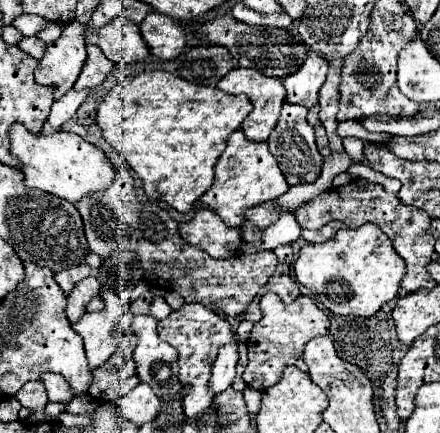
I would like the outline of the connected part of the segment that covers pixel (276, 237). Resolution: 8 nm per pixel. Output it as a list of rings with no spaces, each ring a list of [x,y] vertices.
[[[291,212],[291,214],[287,214],[287,216],[283,214],[283,216],[279,216],[277,222],[273,222],[269,228],[263,230],[263,234],[261,234],[261,244],[259,244],[259,246],[253,246],[253,244],[243,242],[243,246],[241,246],[239,252],[251,254],[251,252],[275,250],[275,248],[281,246],[281,244],[291,244],[291,242],[295,242],[295,240],[301,236],[299,232],[301,232],[301,228],[299,228],[299,224],[297,224],[297,220],[295,220],[295,212]]]

